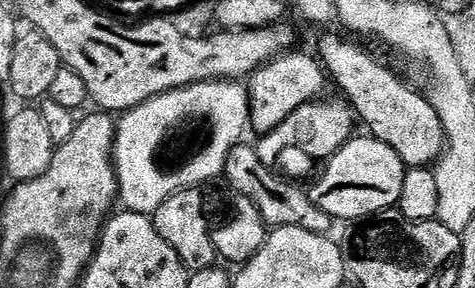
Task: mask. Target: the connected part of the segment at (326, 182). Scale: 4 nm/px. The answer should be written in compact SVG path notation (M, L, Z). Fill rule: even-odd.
M363 135L359 140L357 138L347 140L346 144L329 158L326 164L328 166L323 170L322 177L315 182L314 188L309 189L312 202L316 202L320 210L324 210L338 222L342 220L362 222L371 216L377 216L379 212L393 209L400 198L400 190L404 190L407 166L403 164L400 154L396 154L396 150L390 145L375 139L374 136Z

